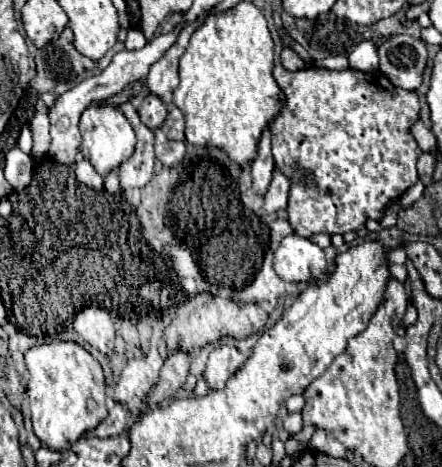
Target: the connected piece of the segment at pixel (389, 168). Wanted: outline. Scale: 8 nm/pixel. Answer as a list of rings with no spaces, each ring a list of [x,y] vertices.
[[[277,64],[273,76],[287,96],[285,108],[269,126],[269,132],[275,168],[291,182],[287,212],[293,232],[303,238],[317,232],[345,234],[365,228],[369,218],[381,220],[385,208],[419,180],[415,162],[421,156],[421,148],[411,134],[411,126],[419,120],[417,92],[393,86],[381,70],[361,72],[311,66],[289,72],[283,64]]]

